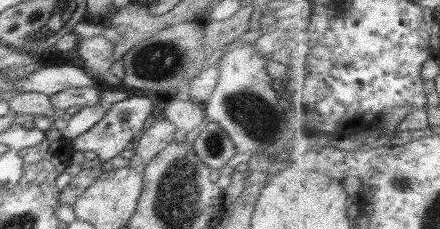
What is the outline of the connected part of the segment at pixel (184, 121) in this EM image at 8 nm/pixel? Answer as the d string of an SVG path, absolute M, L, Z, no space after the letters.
M175 98L168 101L162 117L171 121L177 130L190 132L201 125L202 121L206 119L206 114L203 104L190 99L179 100Z

